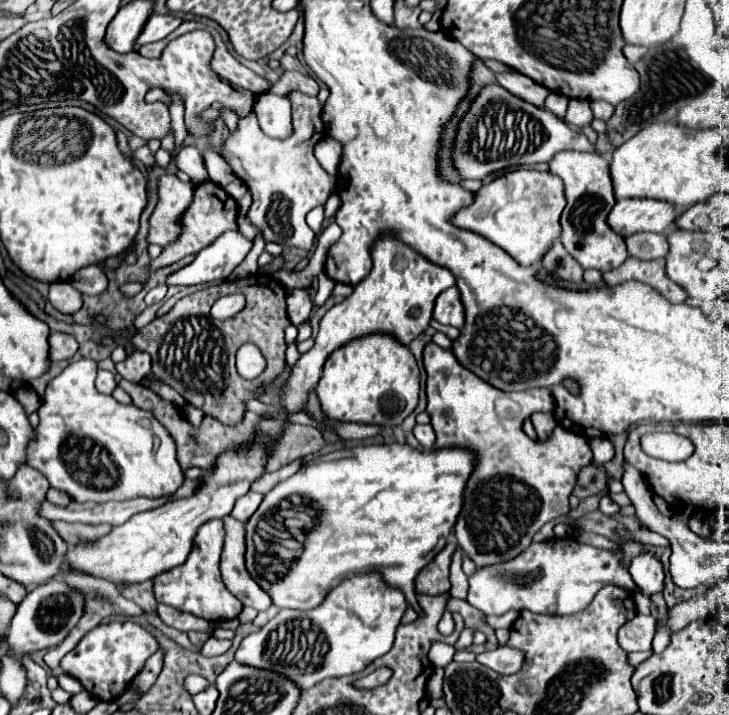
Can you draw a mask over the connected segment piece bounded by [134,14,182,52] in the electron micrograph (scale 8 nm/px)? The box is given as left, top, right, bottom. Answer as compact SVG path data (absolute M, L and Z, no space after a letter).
M152 14L152 16L146 20L140 36L138 36L136 42L134 42L134 52L140 52L140 46L142 46L142 44L148 44L148 42L156 42L156 40L166 38L166 36L168 36L172 30L176 30L180 24L182 24L182 20L176 18L176 16L172 16L172 14L164 14L164 16Z

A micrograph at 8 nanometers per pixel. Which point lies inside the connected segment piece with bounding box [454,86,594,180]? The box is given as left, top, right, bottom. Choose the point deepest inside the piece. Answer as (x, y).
(485, 143)

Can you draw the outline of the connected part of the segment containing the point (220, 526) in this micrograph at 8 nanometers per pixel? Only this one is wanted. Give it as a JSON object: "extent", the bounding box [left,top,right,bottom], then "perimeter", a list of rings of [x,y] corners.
{"extent":[154,520,242,622],"perimeter":[[[212,520],[200,526],[192,554],[182,566],[176,566],[160,576],[154,578],[154,596],[158,602],[180,608],[184,612],[190,612],[194,616],[200,616],[208,622],[222,622],[232,620],[242,612],[242,604],[226,590],[222,578],[220,578],[220,554],[224,546],[224,522]]]}

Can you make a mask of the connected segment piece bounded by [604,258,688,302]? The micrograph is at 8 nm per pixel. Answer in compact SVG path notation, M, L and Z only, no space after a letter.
M628 258L622 266L618 266L616 270L608 270L604 274L604 282L608 286L616 286L628 280L638 280L642 284L652 286L670 302L684 302L688 298L688 294L666 276L664 258L658 258L658 260Z

